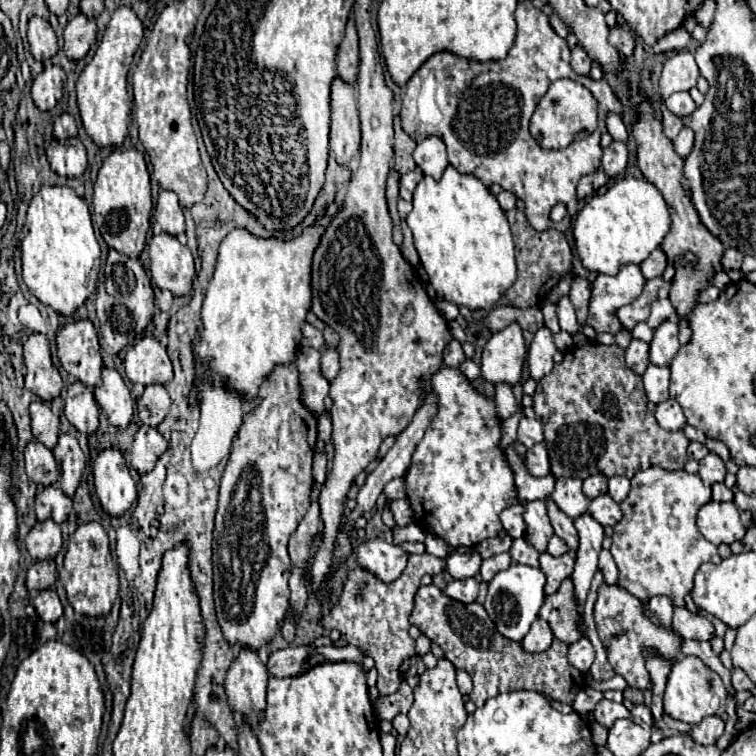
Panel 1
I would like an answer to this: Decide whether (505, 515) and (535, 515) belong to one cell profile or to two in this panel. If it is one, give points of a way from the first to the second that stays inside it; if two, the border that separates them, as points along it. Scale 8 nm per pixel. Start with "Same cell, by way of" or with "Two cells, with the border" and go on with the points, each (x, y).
Two cells, with the border (524, 538), (526, 531), (526, 523), (524, 520), (525, 504)

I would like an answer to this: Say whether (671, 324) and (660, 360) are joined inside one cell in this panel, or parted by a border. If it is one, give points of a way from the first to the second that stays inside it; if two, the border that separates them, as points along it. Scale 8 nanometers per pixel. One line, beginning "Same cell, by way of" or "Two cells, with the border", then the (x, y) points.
Same cell, by way of (657, 342)

